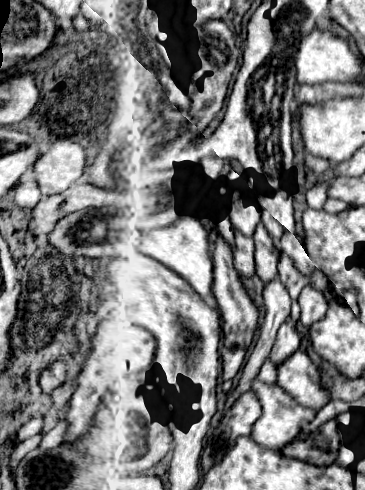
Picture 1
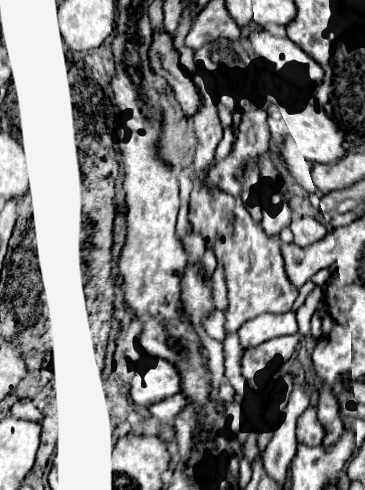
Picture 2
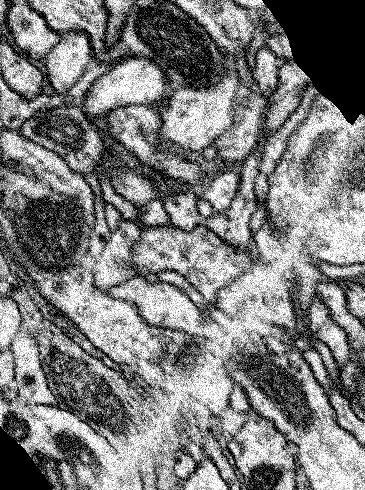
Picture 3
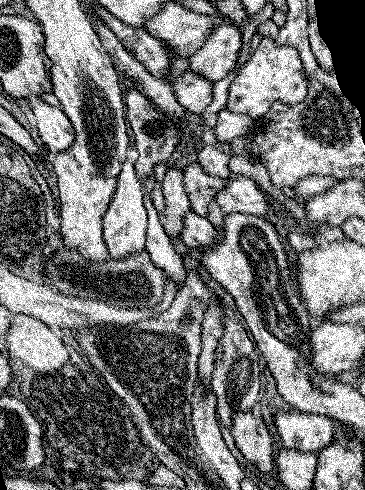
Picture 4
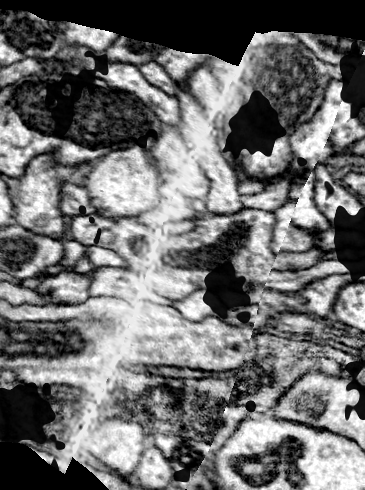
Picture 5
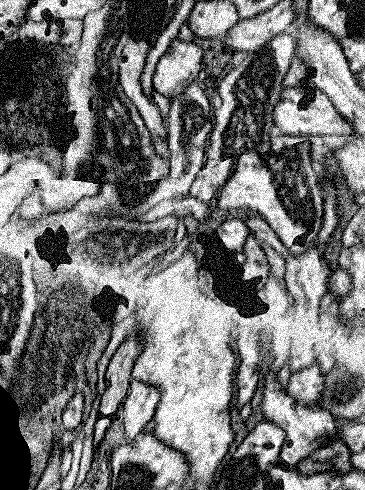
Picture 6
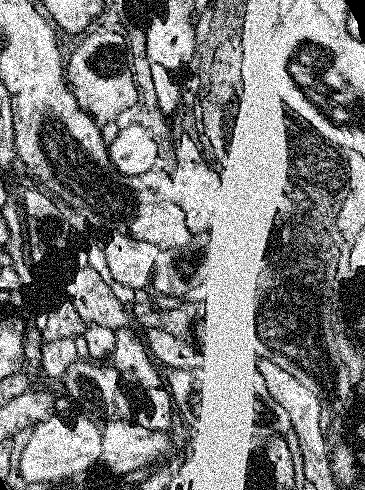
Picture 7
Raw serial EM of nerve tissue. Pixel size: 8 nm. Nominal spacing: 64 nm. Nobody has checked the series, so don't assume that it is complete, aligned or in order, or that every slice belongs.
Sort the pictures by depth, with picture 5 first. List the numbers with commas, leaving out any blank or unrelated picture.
5, 2, 3, 7, 4, 1, 6

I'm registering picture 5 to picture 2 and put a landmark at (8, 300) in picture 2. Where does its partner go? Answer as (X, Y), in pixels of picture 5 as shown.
(258, 396)

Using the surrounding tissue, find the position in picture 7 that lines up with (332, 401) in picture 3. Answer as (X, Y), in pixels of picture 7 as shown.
(11, 116)

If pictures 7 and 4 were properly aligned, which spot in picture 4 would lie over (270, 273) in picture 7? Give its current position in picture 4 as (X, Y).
(122, 318)

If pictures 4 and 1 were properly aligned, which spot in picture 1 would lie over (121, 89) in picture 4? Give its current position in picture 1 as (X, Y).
(220, 376)

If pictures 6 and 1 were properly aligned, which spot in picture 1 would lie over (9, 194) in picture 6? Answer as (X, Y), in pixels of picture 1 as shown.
(13, 176)

